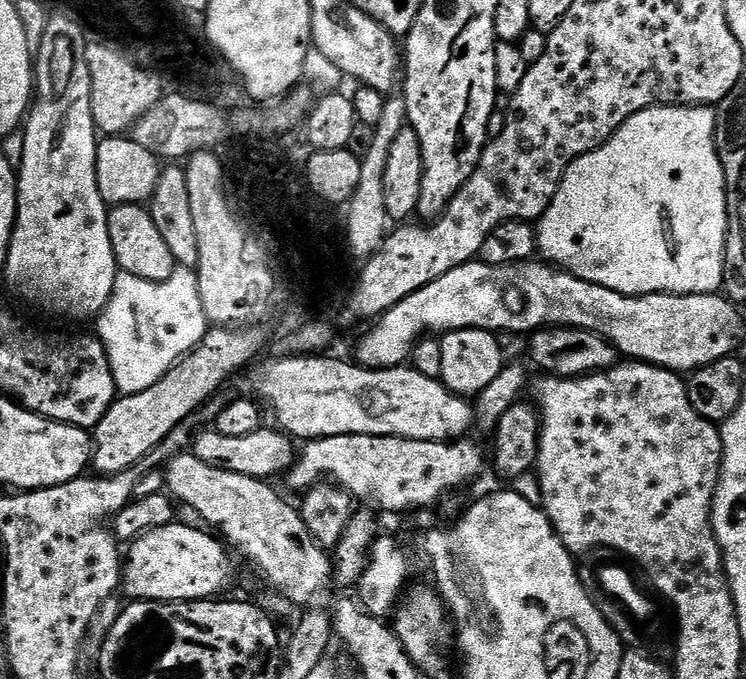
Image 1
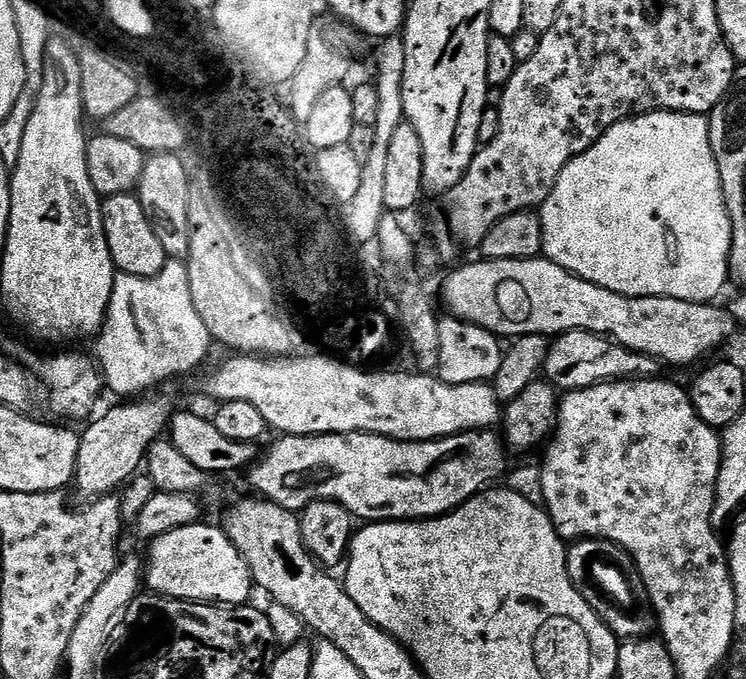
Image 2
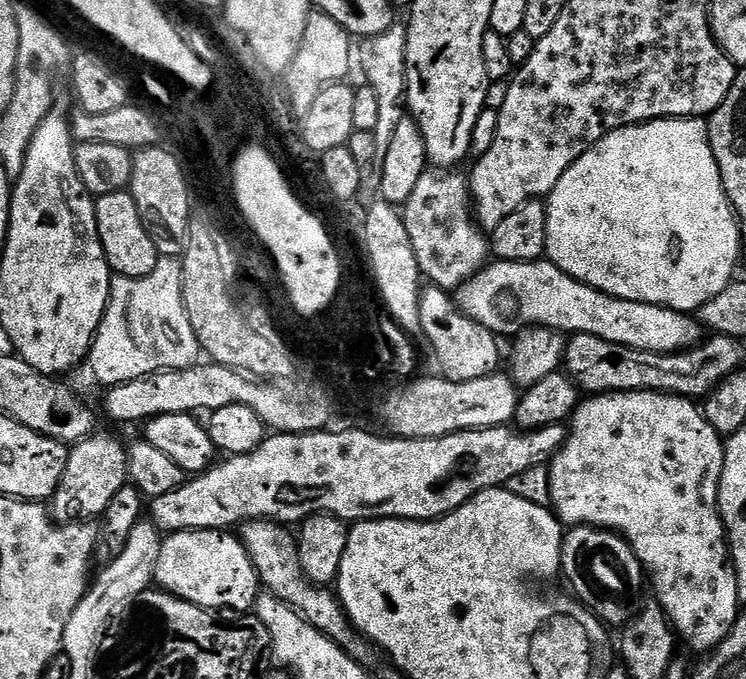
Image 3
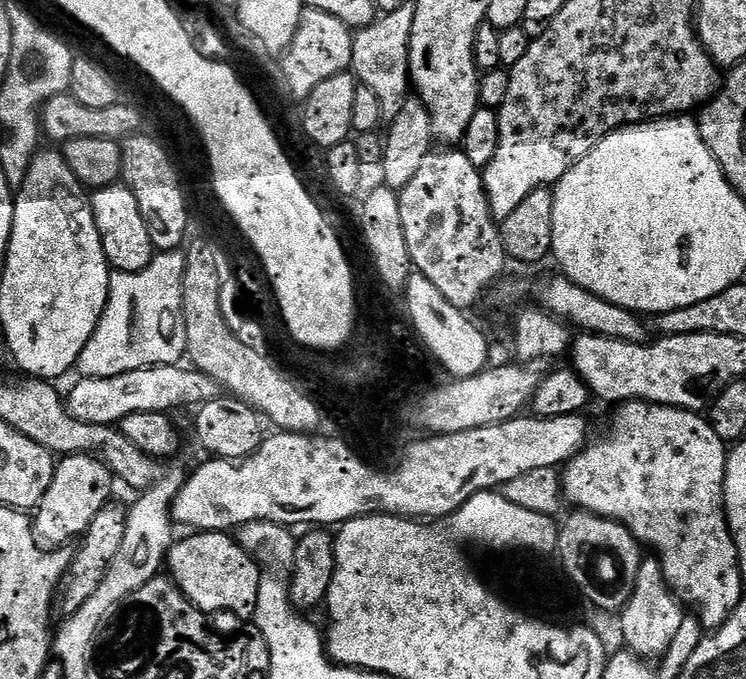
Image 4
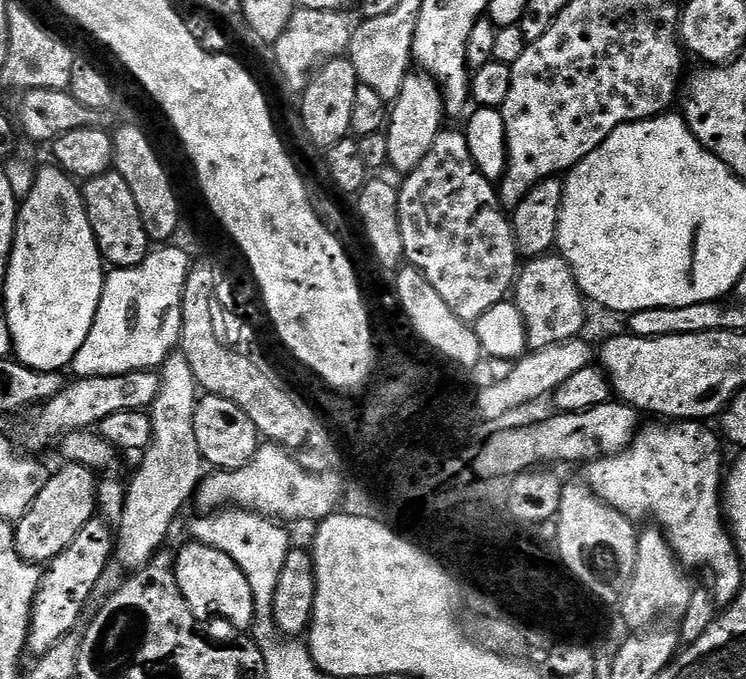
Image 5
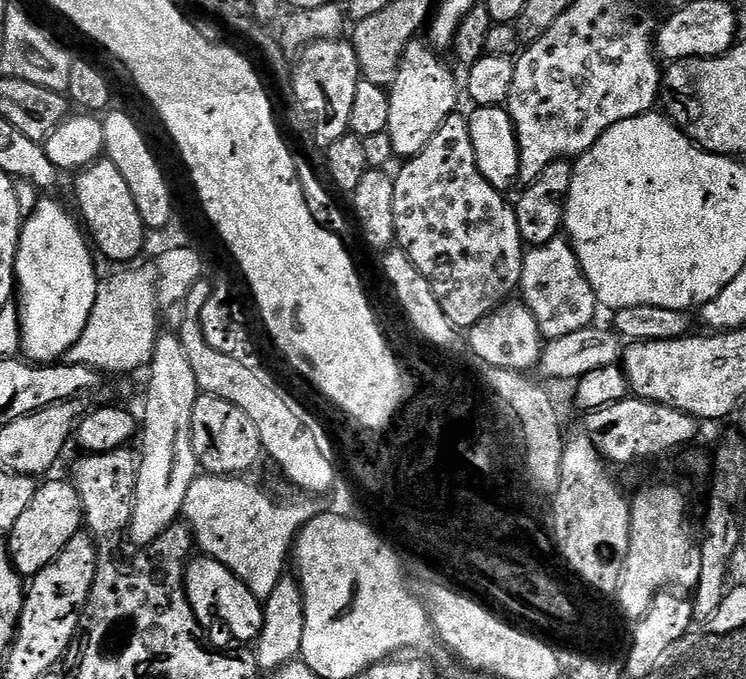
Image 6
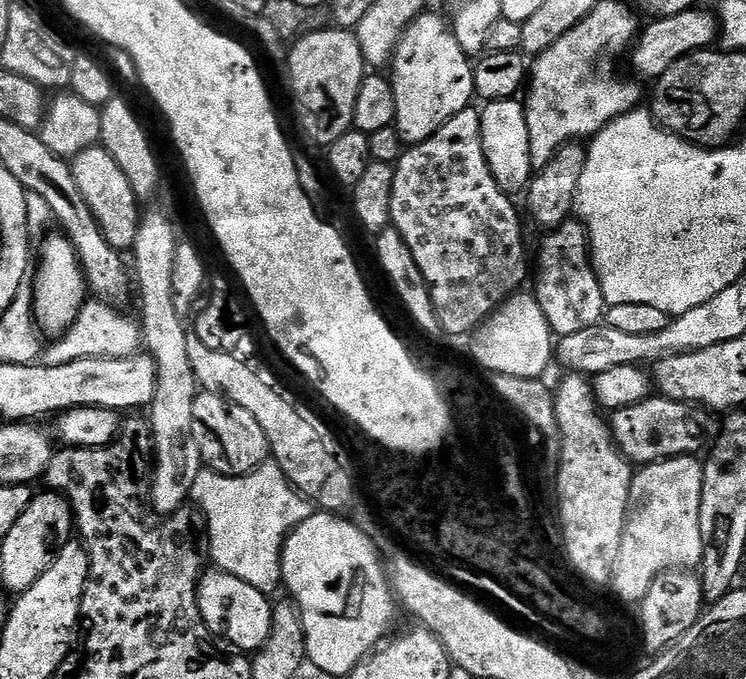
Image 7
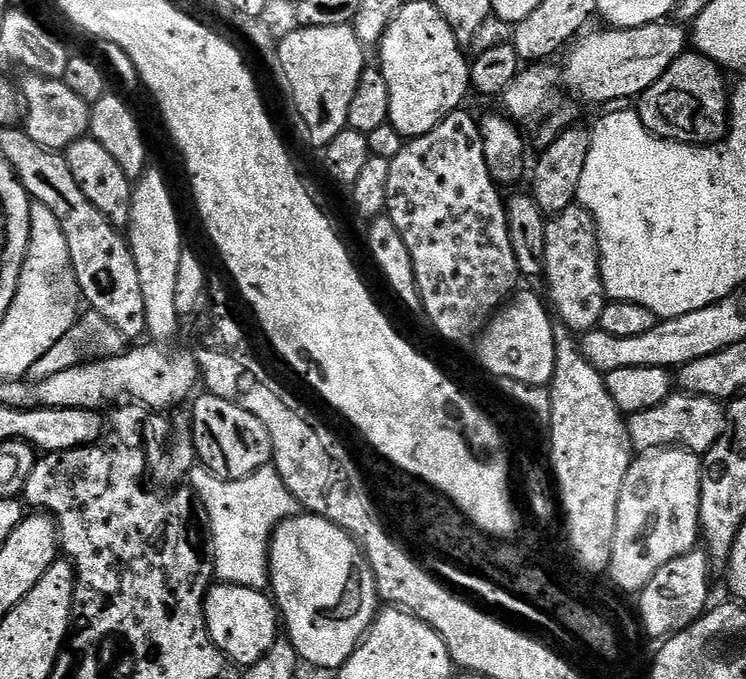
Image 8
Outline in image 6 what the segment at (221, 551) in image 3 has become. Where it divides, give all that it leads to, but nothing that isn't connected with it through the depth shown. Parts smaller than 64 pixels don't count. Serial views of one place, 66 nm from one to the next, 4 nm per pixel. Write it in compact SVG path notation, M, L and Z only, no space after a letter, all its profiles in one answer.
M197 555L184 570L184 589L198 622L211 626L217 620L232 631L236 642L255 642L264 625L264 605L238 577L213 556Z

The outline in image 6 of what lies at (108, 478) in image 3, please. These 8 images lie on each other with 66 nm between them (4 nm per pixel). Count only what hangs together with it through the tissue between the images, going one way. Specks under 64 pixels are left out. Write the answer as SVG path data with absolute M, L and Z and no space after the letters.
M67 479L47 480L37 487L34 502L26 506L26 514L20 515L6 536L12 567L24 578L38 575L47 564L54 562L54 558L62 554L62 546L66 546L84 524L84 503L76 485Z

